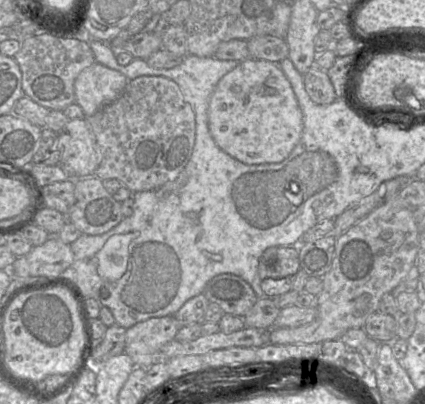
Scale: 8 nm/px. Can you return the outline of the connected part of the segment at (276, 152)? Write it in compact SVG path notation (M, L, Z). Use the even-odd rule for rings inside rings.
M249 58L218 82L208 106L208 127L217 146L246 165L280 163L293 151L303 131L303 114L290 82L278 63Z

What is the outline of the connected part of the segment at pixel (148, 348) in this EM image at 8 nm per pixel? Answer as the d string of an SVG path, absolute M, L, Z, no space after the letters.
M174 315L150 318L126 330L125 351L135 367L152 365L152 354L175 339L180 324Z

